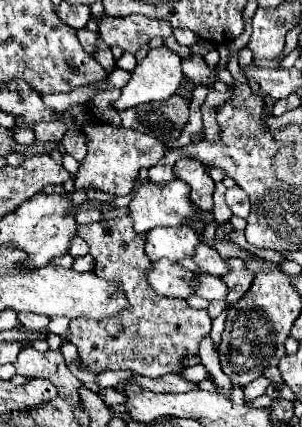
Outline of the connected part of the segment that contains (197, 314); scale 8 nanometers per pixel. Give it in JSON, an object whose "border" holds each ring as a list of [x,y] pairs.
{"border":[[[120,217],[80,225],[78,235],[90,247],[90,255],[96,263],[94,273],[106,281],[116,281],[128,299],[128,307],[114,317],[98,321],[78,317],[70,321],[68,339],[78,347],[78,353],[90,371],[130,369],[144,377],[160,377],[180,371],[180,359],[196,355],[202,337],[210,333],[212,319],[208,311],[192,309],[186,301],[176,297],[156,295],[146,277],[146,271],[152,265],[144,253],[146,233],[136,233],[130,219]]]}

